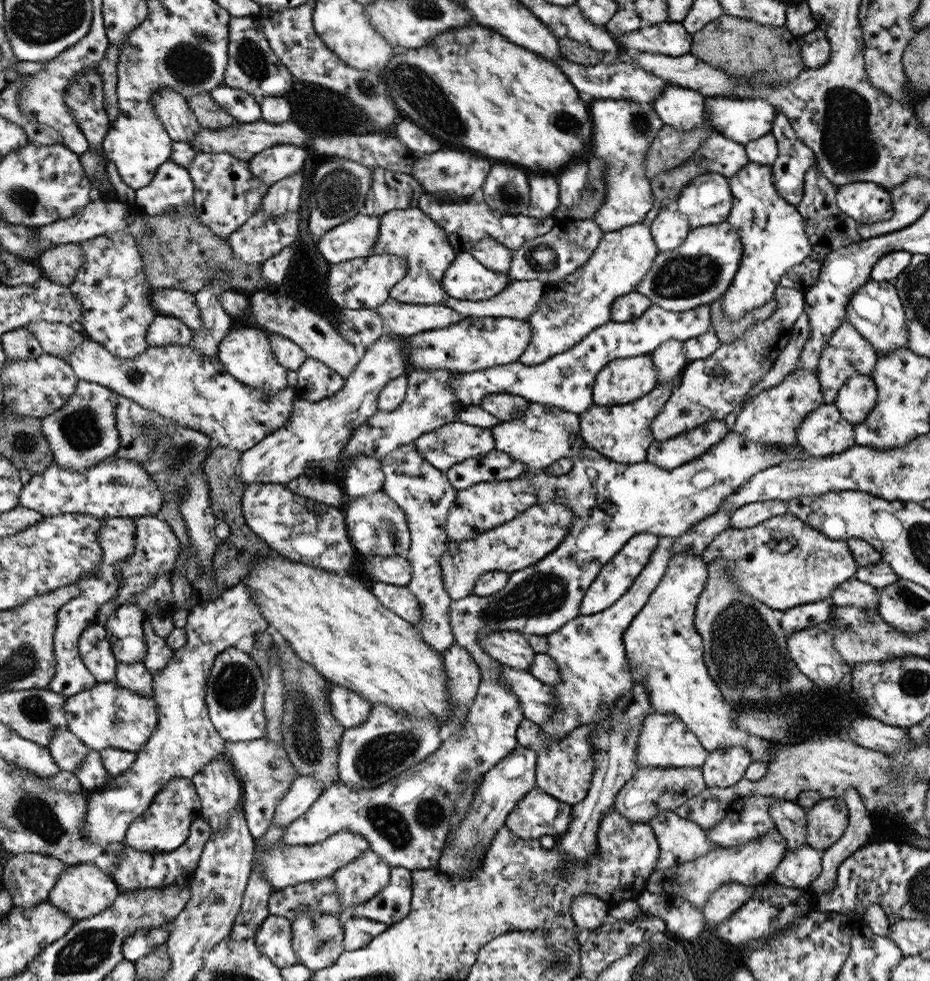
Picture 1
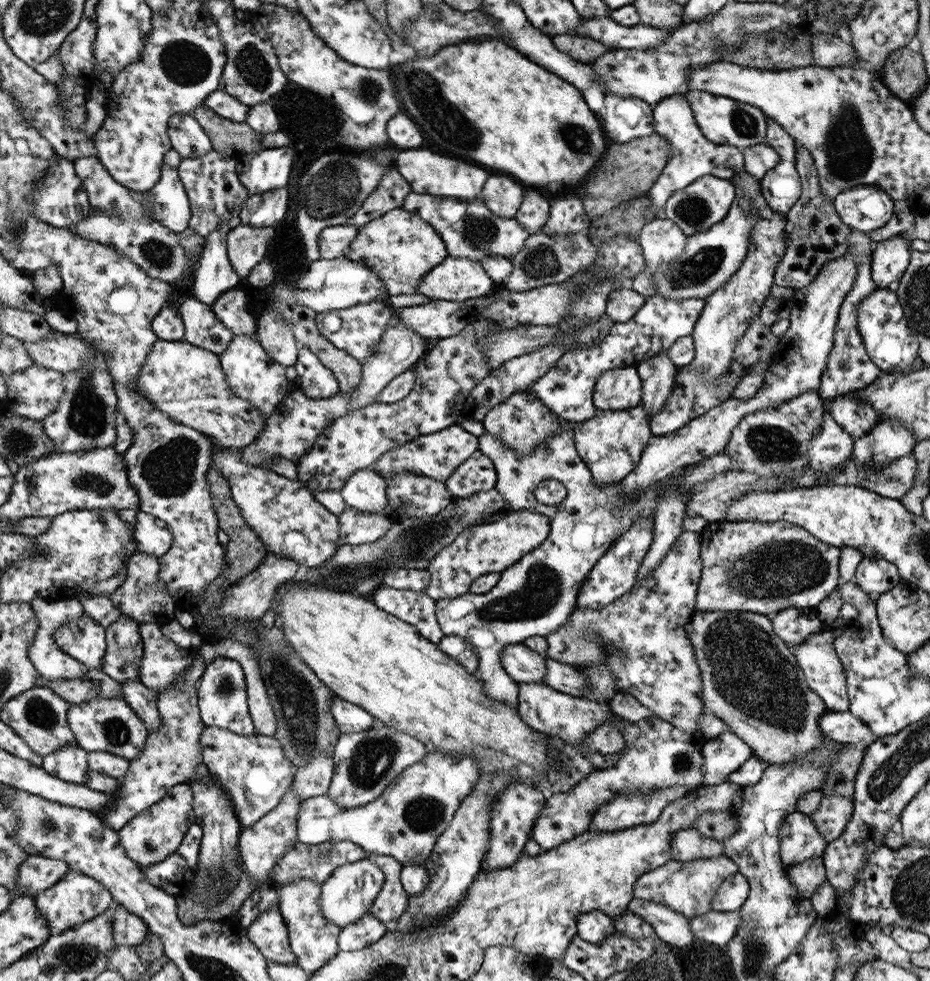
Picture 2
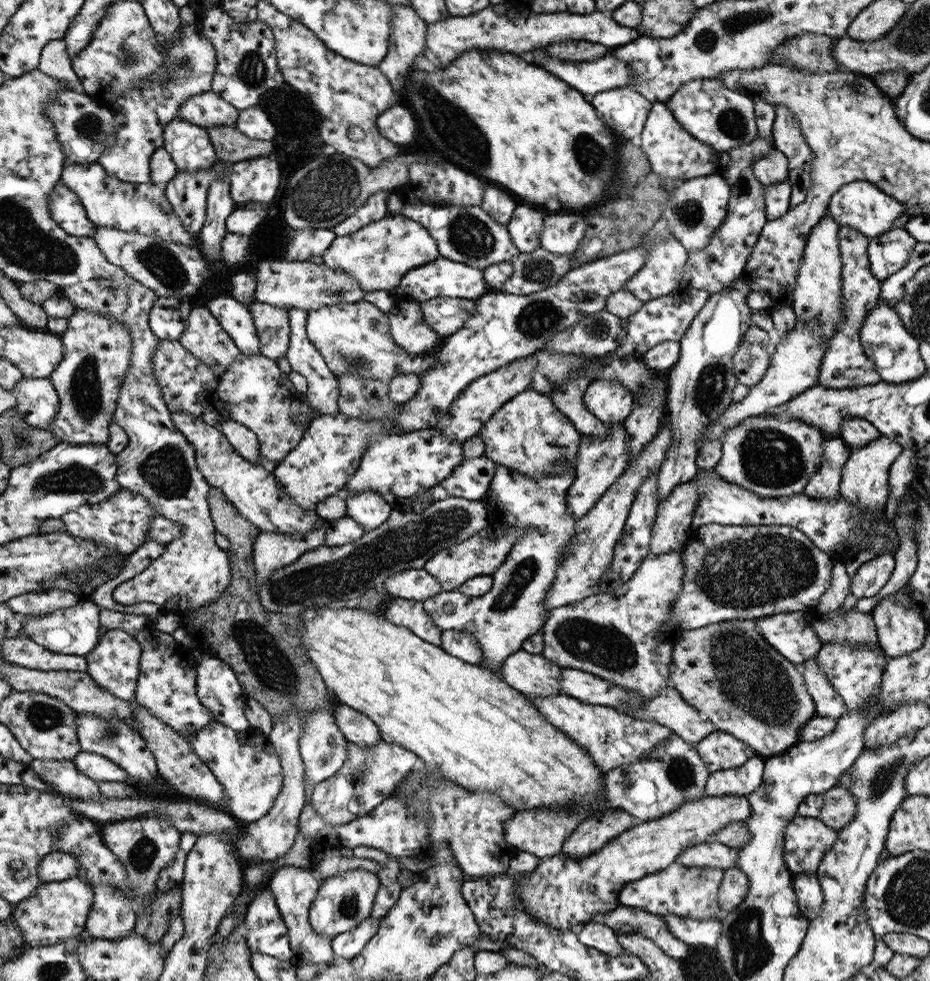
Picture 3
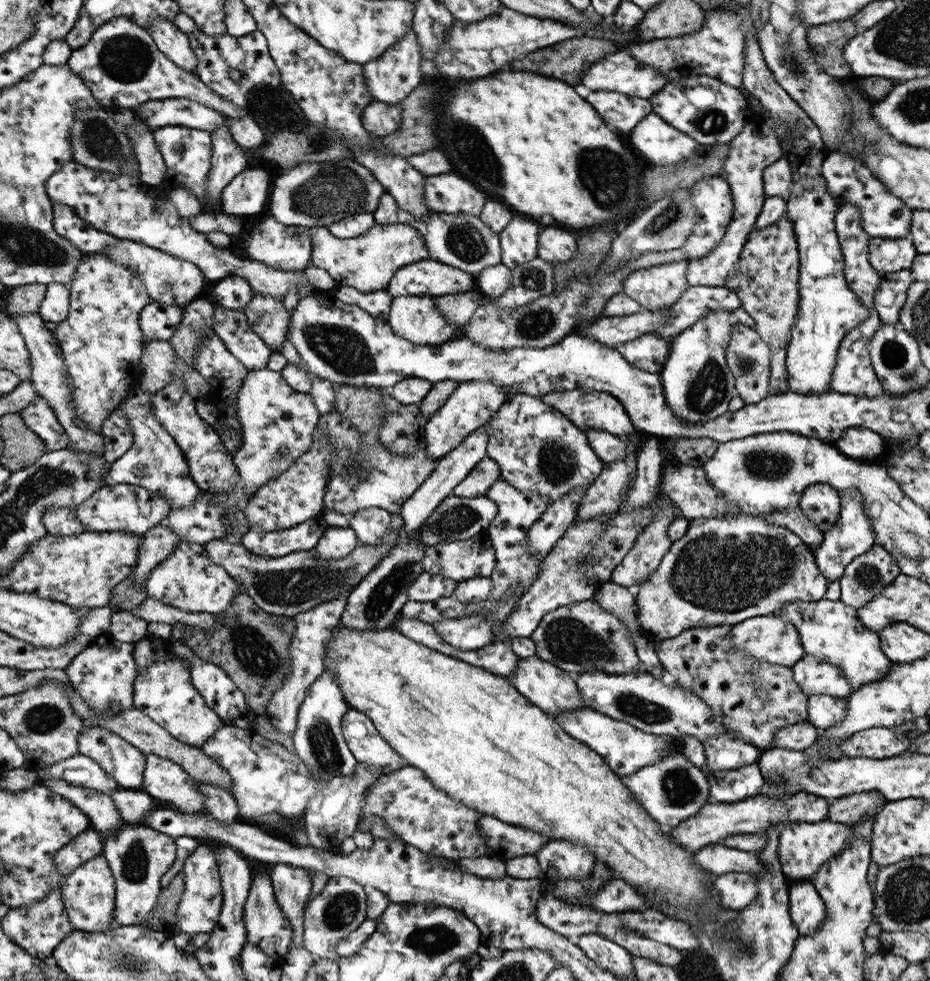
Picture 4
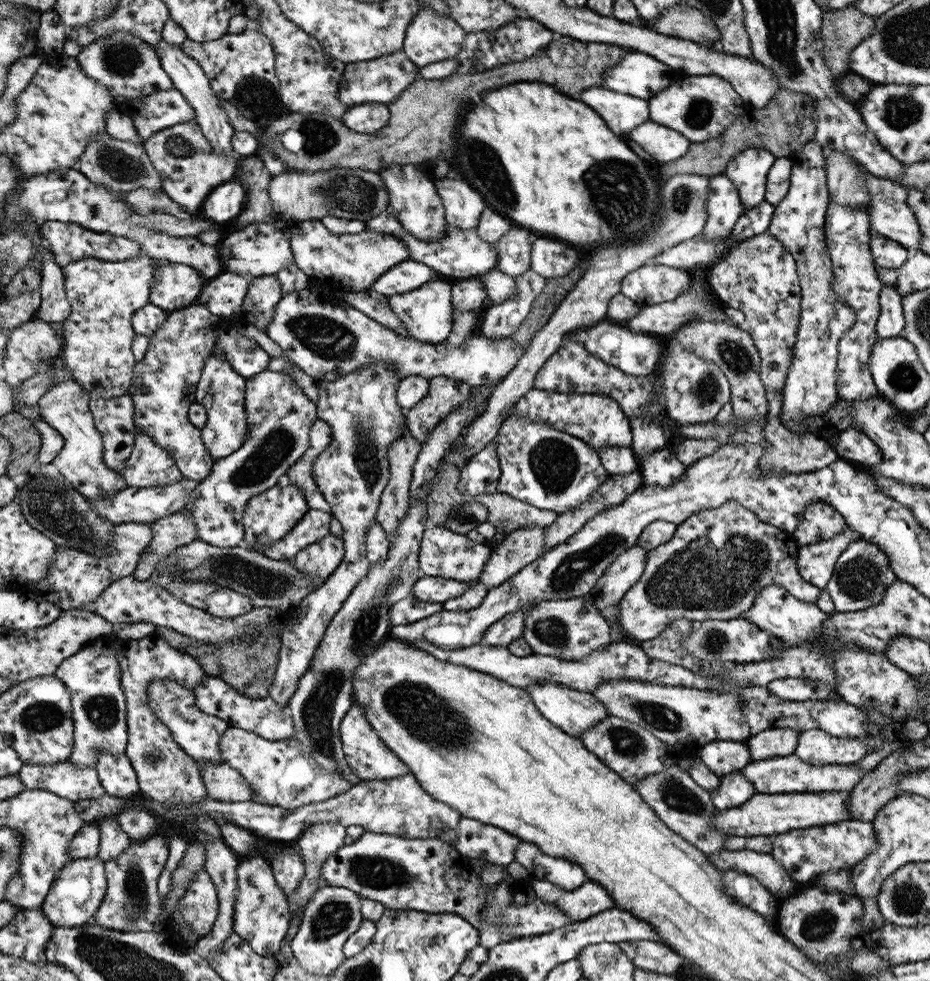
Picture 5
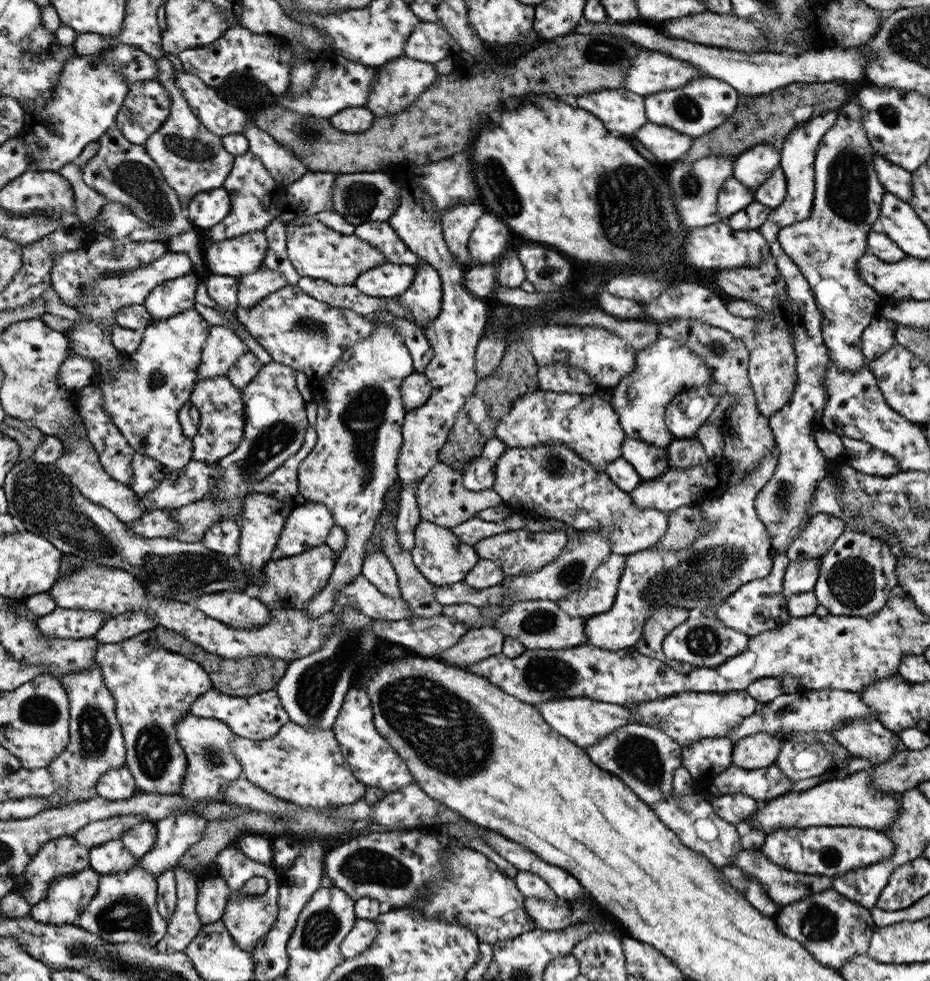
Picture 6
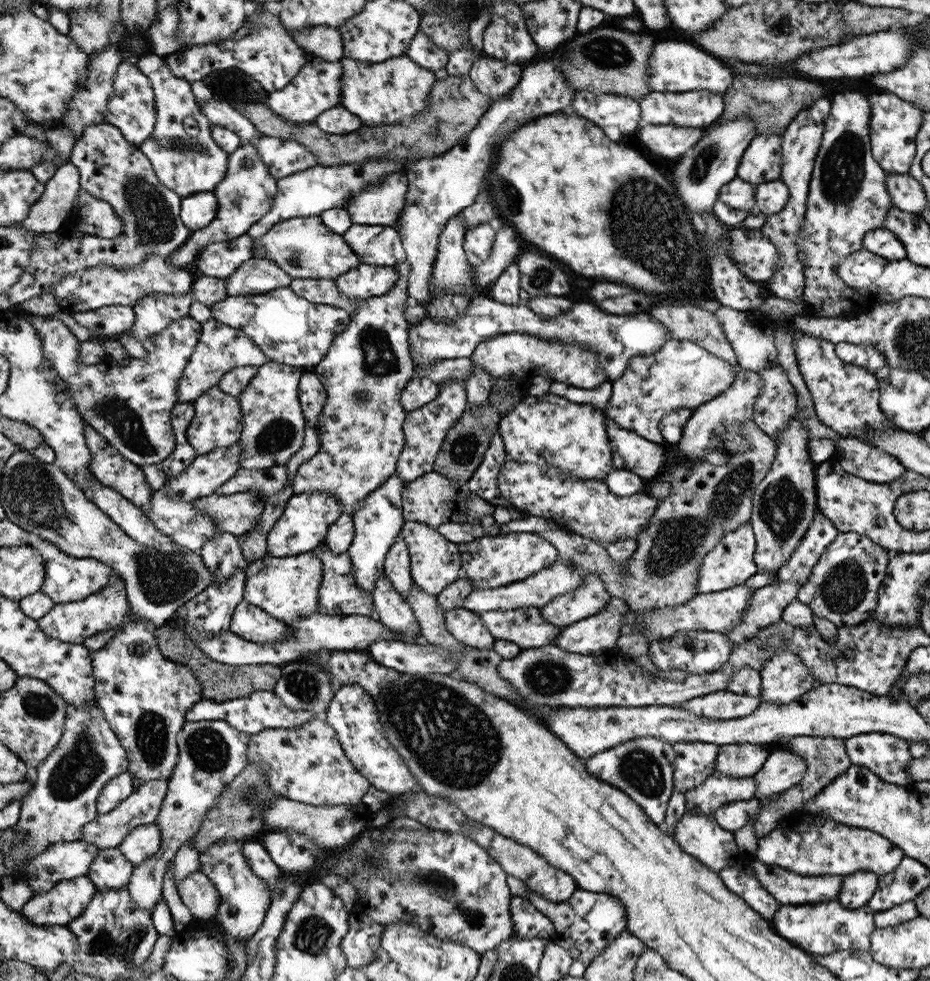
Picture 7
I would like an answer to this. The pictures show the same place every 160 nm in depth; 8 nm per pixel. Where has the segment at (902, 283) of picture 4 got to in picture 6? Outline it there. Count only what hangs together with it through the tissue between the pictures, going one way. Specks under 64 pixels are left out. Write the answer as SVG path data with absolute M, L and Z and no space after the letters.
M881 307L875 316L875 321L873 321L862 333L861 345L859 346L867 361L886 352L895 344L893 334L896 323L882 317Z

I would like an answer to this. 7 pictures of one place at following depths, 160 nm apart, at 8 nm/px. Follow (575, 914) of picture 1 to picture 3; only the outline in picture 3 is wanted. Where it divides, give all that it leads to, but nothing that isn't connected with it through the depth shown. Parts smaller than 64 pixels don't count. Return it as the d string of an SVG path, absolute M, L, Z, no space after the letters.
M601 922L585 923L577 930L577 937L587 947L595 948L608 956L620 956L623 946L617 941L617 934Z

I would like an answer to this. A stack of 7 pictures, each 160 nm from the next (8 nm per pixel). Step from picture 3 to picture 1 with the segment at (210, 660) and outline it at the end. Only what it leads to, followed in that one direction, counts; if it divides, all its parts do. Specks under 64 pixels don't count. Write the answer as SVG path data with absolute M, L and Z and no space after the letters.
M234 647L224 650L216 658L208 680L209 718L218 734L225 741L254 741L265 737L268 717L265 714L264 698L268 681L263 678L260 667L248 653Z

